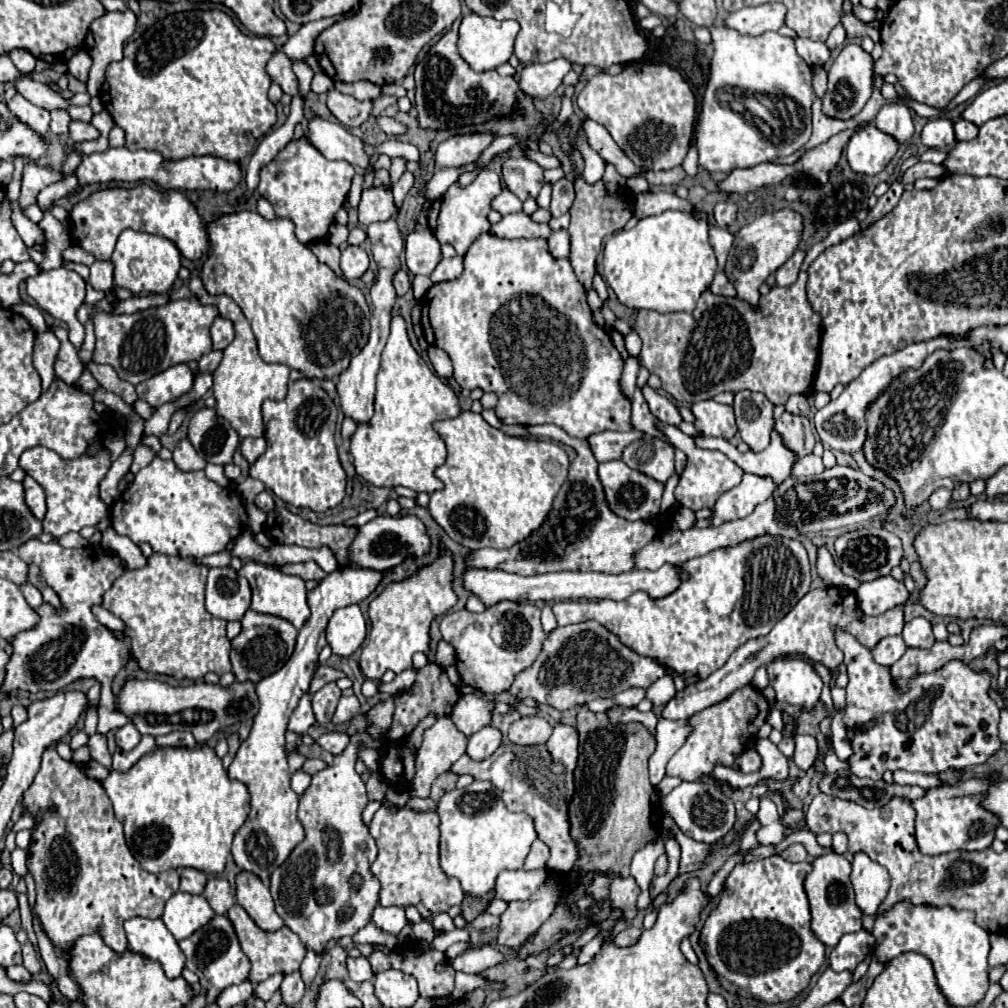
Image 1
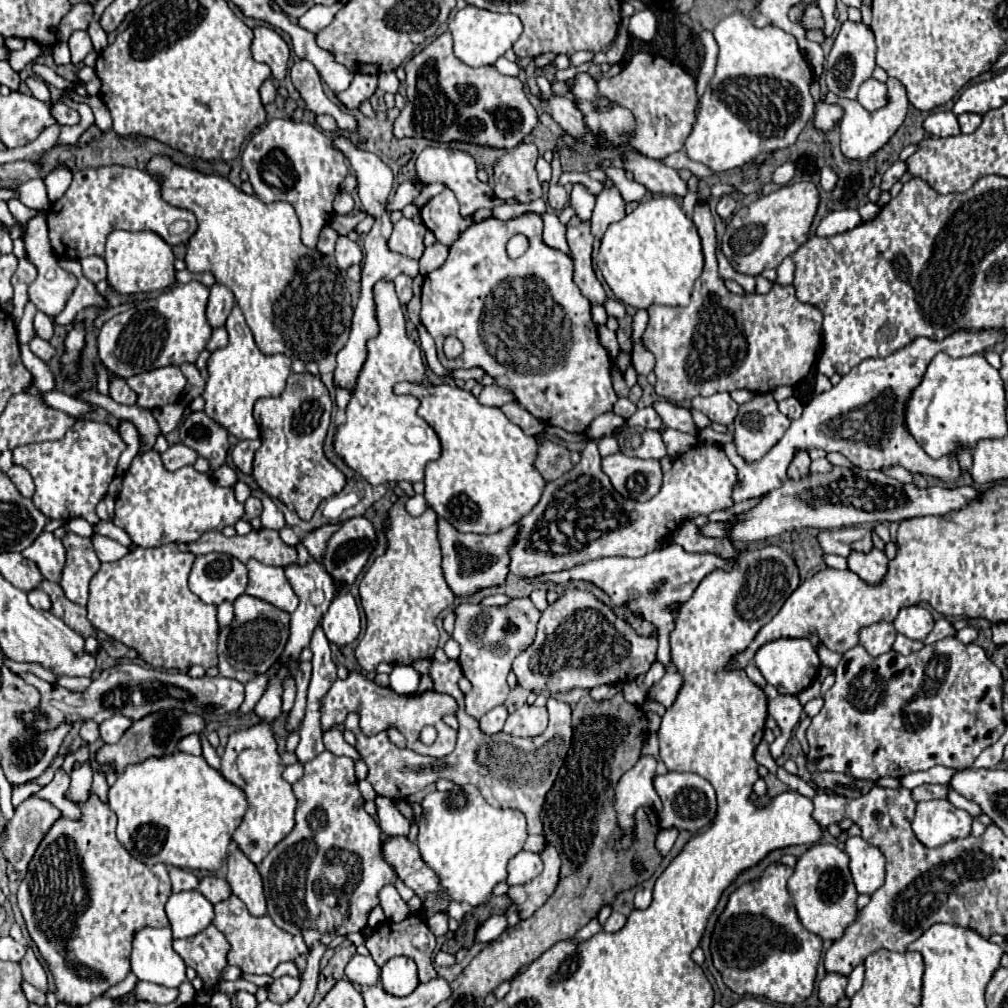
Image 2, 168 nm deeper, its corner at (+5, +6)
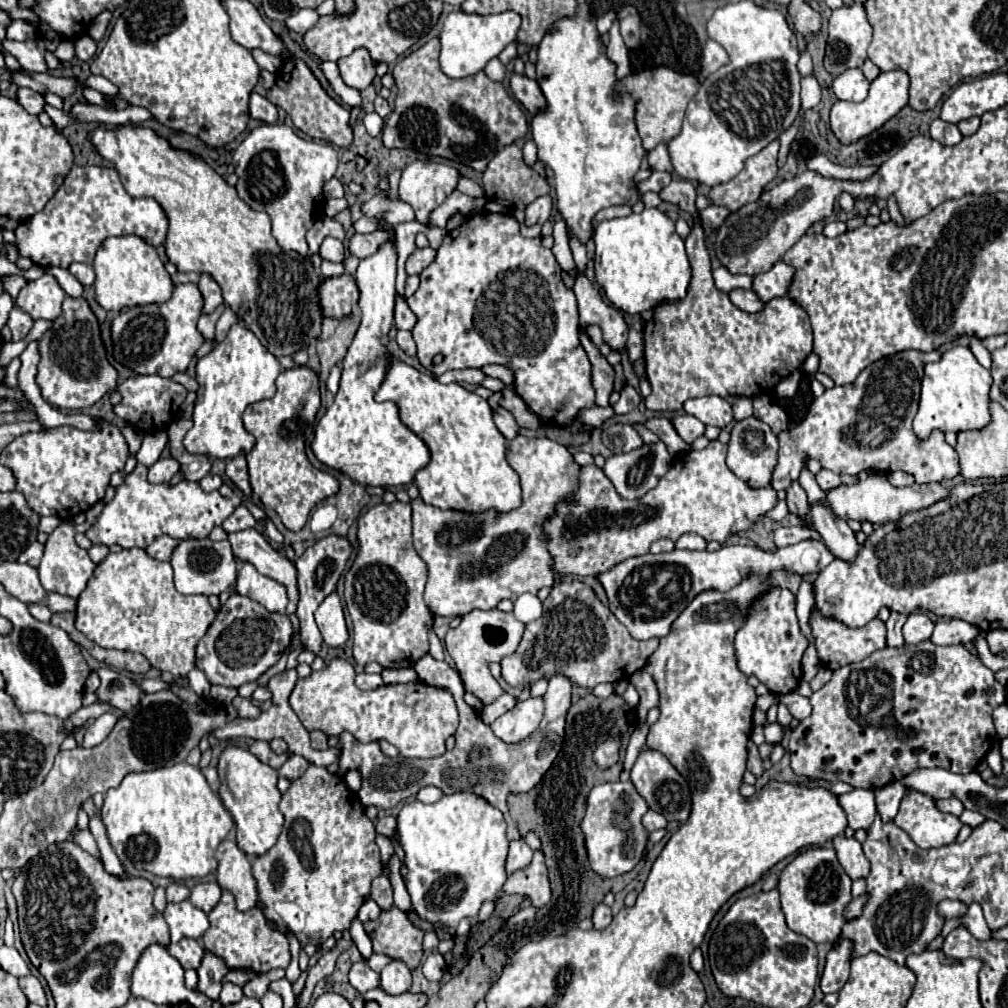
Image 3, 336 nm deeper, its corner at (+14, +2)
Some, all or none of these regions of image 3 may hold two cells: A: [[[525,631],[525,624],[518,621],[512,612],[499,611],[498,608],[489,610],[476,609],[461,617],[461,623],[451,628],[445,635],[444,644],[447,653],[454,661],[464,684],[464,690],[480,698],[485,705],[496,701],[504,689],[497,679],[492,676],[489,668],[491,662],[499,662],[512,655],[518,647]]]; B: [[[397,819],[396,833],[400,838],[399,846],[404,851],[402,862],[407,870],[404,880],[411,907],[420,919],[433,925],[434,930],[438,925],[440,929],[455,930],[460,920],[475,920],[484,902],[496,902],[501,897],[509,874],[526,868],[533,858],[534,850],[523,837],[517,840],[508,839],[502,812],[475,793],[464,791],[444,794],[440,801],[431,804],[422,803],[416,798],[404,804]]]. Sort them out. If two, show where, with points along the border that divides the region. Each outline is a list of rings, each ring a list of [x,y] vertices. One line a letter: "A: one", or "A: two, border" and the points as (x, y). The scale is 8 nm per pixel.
A: one
B: two, border (509, 840), (504, 866), (509, 873)

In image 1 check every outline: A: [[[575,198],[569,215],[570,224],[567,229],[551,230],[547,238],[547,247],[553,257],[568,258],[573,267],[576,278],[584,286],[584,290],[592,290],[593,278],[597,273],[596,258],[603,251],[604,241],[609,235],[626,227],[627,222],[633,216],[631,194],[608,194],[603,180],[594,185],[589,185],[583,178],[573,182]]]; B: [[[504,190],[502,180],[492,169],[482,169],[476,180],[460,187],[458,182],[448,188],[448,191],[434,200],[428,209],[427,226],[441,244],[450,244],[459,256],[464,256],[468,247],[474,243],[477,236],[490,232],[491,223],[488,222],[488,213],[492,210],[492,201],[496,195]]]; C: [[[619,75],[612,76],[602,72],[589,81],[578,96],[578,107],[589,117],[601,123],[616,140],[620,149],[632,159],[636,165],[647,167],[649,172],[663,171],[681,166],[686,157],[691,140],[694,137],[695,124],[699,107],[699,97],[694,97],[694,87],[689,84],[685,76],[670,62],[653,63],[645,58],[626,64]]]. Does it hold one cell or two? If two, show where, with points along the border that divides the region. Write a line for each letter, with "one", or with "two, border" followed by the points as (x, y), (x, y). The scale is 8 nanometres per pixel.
A: two, border (567, 229), (570, 240), (568, 257)
B: one
C: one

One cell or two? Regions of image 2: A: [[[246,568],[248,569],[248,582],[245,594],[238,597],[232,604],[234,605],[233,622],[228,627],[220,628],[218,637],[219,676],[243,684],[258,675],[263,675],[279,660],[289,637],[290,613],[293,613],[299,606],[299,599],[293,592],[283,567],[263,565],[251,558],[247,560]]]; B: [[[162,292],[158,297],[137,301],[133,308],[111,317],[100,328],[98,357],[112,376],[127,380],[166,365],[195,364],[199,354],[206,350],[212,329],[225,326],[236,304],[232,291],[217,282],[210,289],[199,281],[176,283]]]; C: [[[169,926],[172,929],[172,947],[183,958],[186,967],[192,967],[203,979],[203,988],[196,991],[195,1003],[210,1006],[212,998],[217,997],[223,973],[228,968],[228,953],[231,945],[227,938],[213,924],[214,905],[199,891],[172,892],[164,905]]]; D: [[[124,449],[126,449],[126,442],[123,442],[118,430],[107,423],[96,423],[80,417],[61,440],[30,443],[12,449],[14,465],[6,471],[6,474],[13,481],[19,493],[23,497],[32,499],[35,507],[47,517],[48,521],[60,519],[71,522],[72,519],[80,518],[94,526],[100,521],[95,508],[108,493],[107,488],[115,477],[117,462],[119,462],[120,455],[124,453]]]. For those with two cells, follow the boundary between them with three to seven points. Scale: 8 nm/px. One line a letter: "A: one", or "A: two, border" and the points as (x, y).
A: two, border (245, 594), (250, 594), (270, 602), (289, 614)
B: two, border (210, 289), (205, 307), (205, 318), (212, 328)
C: two, border (211, 923), (191, 936), (174, 938), (172, 940)
D: two, border (14, 464), (20, 464), (30, 474), (34, 483), (32, 498)

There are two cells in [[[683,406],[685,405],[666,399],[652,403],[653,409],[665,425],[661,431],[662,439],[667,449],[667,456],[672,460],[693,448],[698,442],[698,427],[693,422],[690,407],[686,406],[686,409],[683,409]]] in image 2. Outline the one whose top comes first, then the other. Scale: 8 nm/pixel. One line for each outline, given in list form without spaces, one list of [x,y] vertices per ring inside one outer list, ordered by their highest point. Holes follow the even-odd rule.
[[[666,399],[652,403],[653,409],[661,417],[665,428],[678,429],[692,436],[698,436],[698,427],[693,422],[690,407],[683,409],[683,404],[669,402]]]
[[[664,428],[661,432],[667,456],[672,460],[693,448],[694,444],[698,442],[698,436],[692,436],[678,429]]]

